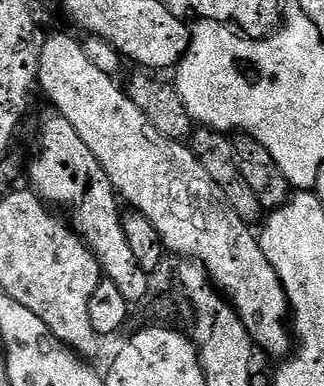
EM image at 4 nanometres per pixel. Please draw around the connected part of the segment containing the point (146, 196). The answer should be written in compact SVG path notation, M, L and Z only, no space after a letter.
M52 34L42 42L39 43L36 55L36 80L39 89L44 89L45 96L56 105L53 106L55 113L70 120L74 132L78 132L78 136L86 140L86 148L90 148L90 152L98 156L98 164L102 164L102 172L110 176L110 184L117 195L125 203L128 201L127 205L131 209L142 212L142 216L146 216L150 224L154 224L169 255L181 254L181 259L201 263L212 279L213 286L236 310L236 315L252 337L253 343L259 349L261 346L270 357L276 358L275 360L283 359L294 346L293 335L286 325L290 318L288 297L278 280L278 274L274 272L266 256L262 256L260 240L253 227L224 202L210 180L209 173L195 158L191 146L175 138L162 136L158 128L148 123L146 116L142 116L142 108L138 108L138 104L128 98L125 87L121 83L119 86L113 75L102 72L97 65L89 62L77 39L72 39L68 34Z

